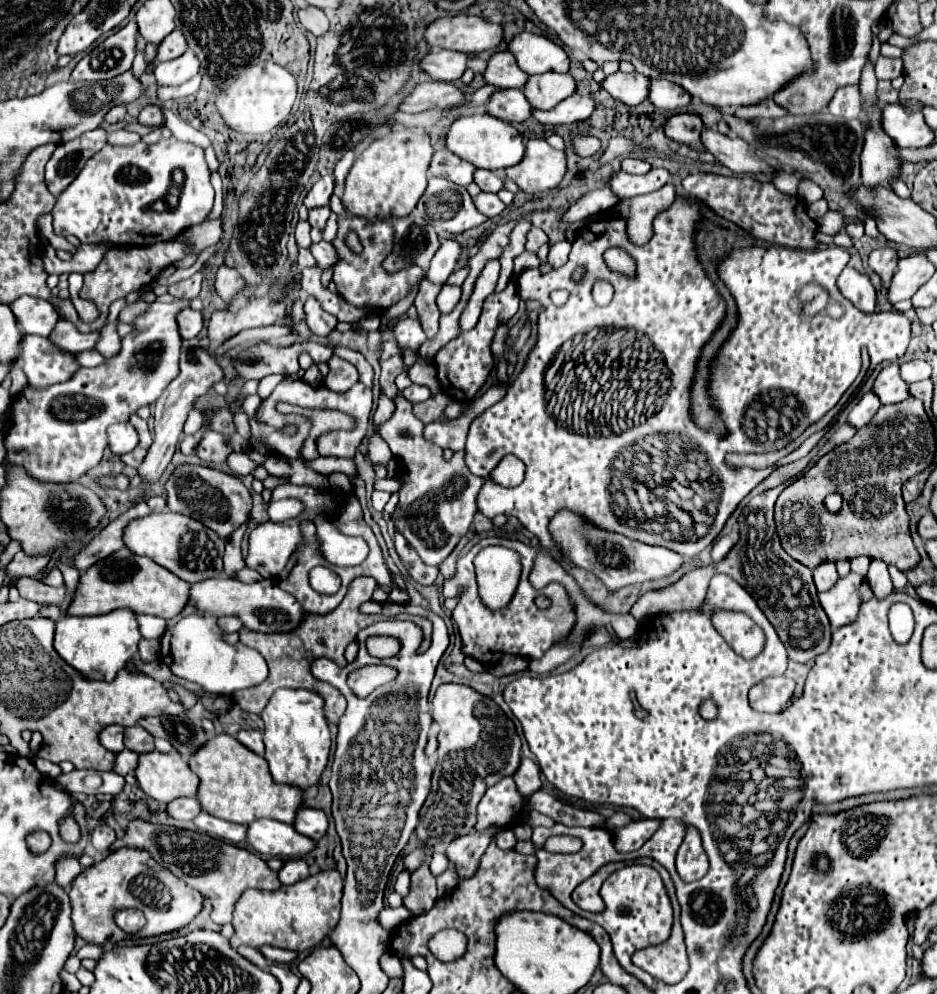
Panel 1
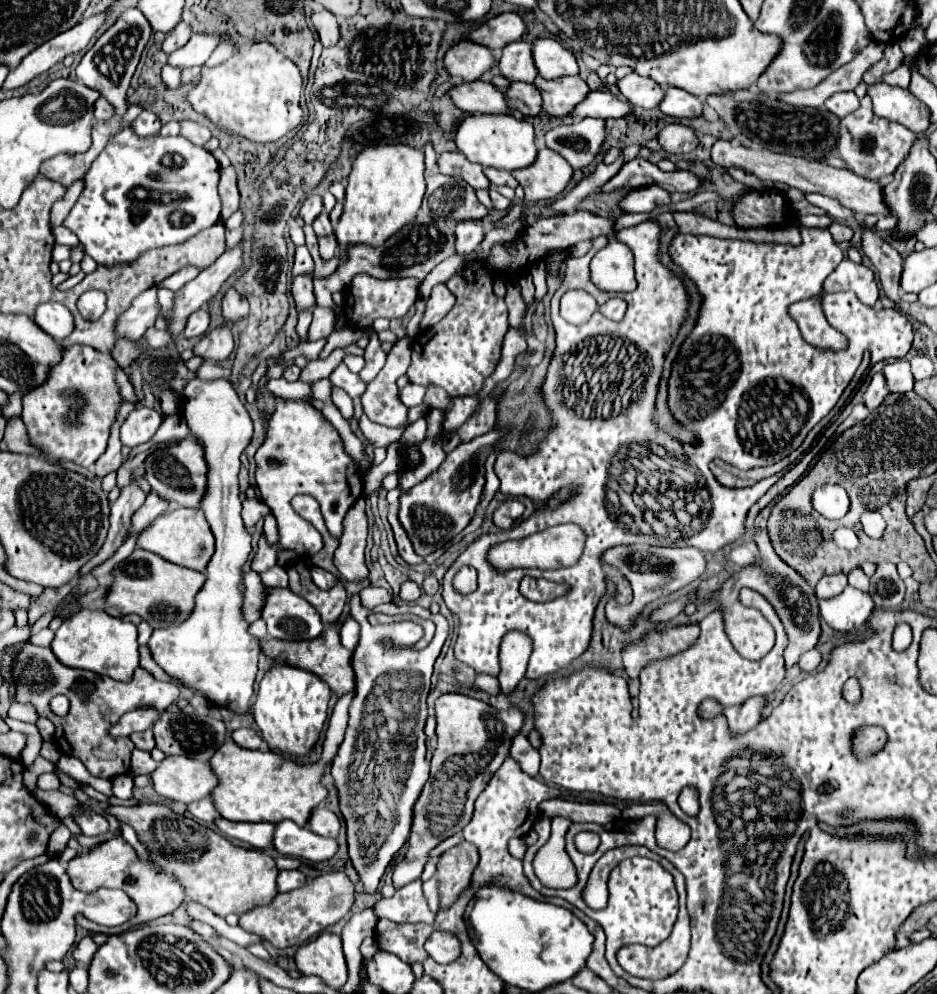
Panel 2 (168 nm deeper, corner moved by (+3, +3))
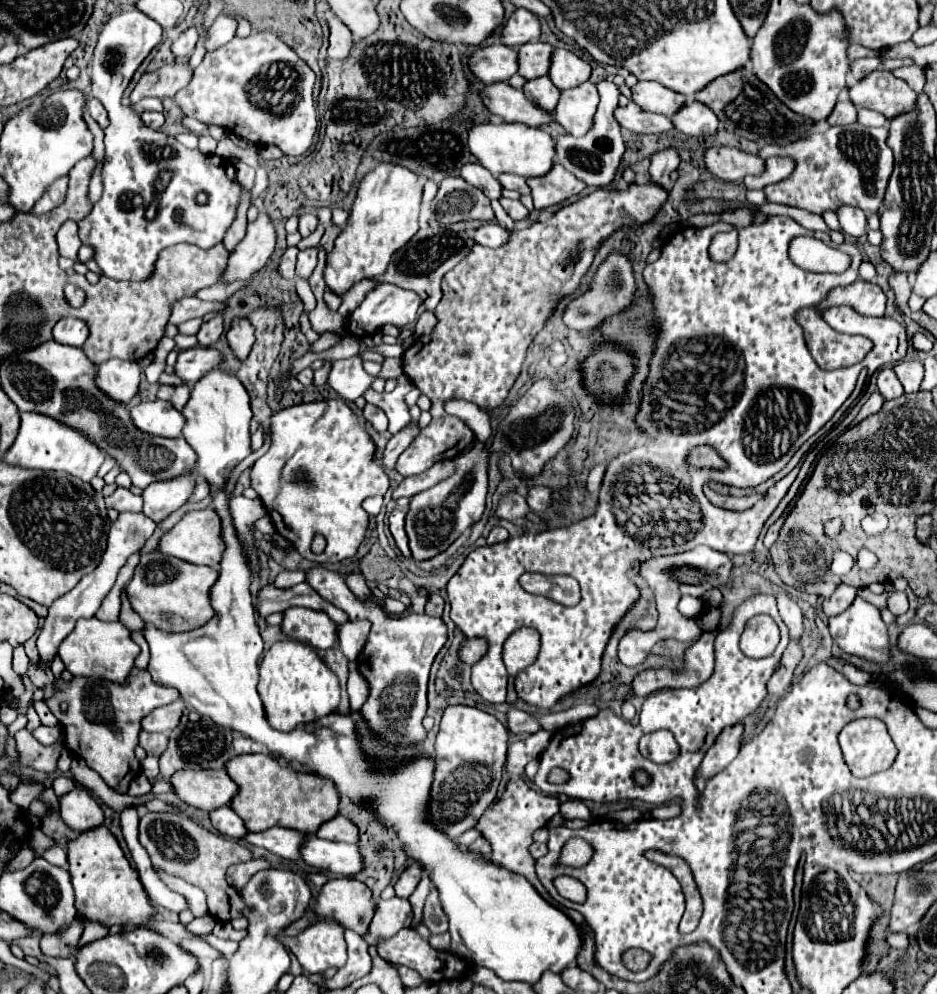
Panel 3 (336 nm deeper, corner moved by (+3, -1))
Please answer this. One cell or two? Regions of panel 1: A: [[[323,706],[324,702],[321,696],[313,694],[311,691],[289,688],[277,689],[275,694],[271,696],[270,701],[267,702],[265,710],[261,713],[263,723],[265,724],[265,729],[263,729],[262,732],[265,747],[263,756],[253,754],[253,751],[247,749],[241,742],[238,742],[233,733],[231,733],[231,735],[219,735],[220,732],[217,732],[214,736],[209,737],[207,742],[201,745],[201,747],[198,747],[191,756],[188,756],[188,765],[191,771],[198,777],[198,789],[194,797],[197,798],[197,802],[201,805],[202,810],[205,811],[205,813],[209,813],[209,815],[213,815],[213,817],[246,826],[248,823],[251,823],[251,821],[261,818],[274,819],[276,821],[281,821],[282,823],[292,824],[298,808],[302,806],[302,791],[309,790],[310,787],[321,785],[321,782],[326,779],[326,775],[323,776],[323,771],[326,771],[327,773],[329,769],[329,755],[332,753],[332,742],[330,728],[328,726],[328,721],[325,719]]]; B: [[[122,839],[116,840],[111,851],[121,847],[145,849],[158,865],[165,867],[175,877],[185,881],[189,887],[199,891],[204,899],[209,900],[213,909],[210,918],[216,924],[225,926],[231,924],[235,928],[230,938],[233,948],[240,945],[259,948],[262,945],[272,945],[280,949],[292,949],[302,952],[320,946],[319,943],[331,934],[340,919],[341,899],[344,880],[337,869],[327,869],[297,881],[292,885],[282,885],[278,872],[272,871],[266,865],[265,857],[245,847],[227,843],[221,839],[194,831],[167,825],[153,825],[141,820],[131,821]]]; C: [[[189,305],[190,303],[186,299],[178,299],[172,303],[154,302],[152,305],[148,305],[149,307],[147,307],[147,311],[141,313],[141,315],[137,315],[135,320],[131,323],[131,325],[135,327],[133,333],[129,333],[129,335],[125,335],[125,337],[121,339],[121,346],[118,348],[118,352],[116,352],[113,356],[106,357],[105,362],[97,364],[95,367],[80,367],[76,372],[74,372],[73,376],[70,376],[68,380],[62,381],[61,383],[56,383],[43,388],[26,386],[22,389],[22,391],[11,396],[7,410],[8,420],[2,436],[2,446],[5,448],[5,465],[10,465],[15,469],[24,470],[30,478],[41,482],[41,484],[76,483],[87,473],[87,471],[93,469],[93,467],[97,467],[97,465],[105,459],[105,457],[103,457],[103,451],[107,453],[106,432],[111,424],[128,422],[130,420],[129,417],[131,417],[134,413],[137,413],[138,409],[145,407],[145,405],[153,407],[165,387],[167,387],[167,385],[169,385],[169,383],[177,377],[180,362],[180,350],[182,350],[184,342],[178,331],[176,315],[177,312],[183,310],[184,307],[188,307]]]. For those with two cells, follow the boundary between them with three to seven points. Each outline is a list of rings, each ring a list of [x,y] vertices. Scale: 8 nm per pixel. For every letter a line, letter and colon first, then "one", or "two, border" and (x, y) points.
A: two, border (263, 756), (269, 773), (276, 782), (289, 784), (302, 790)
B: two, border (282, 885), (273, 890), (248, 887), (233, 904), (230, 923)
C: one

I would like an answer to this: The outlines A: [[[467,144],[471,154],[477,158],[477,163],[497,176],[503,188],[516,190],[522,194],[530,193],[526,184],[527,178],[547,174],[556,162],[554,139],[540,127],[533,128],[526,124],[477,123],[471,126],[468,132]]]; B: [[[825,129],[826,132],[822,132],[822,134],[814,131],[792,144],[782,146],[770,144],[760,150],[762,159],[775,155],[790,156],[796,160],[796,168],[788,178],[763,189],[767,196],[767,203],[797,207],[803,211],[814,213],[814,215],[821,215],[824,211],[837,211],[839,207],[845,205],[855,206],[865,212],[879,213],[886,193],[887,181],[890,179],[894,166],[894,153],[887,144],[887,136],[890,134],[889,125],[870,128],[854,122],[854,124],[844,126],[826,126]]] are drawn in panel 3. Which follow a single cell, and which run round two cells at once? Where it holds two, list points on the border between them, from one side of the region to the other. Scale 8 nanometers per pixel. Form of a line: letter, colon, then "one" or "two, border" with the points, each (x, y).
A: two, border (497, 177), (503, 172), (508, 172), (516, 173), (526, 178)
B: one

